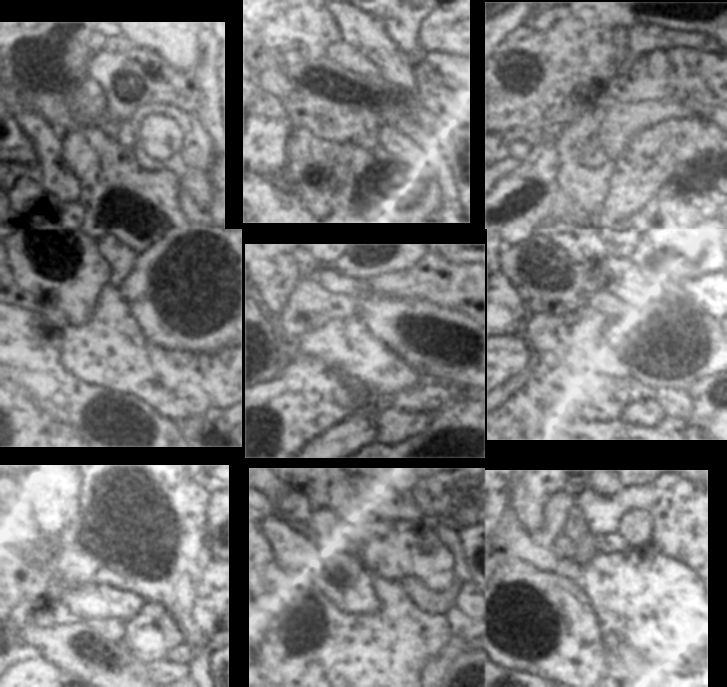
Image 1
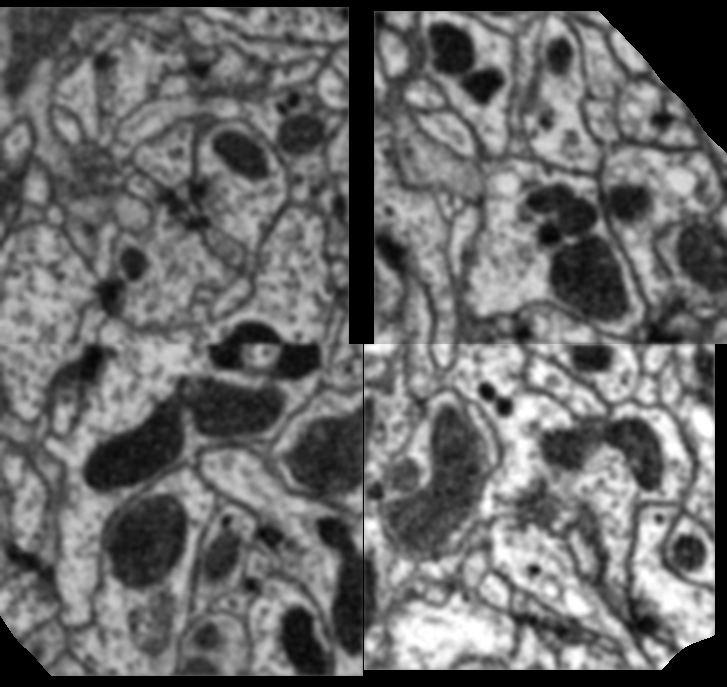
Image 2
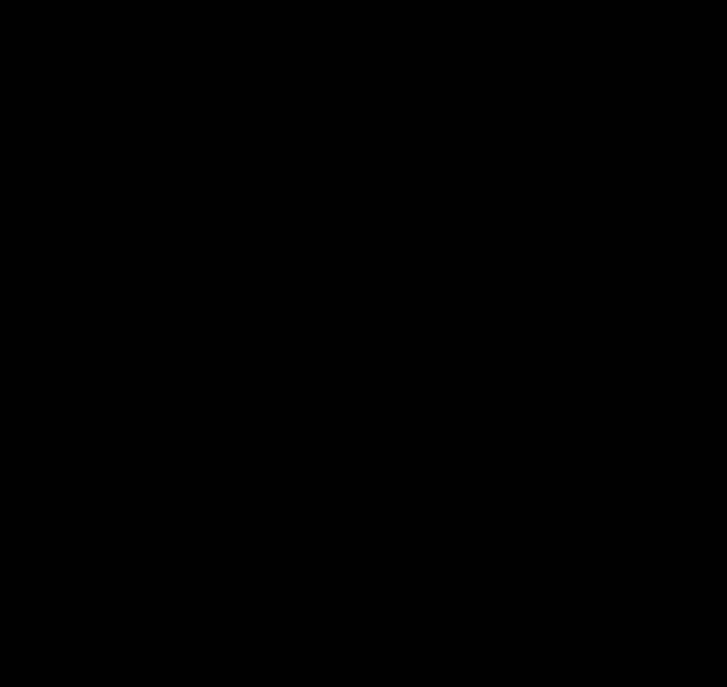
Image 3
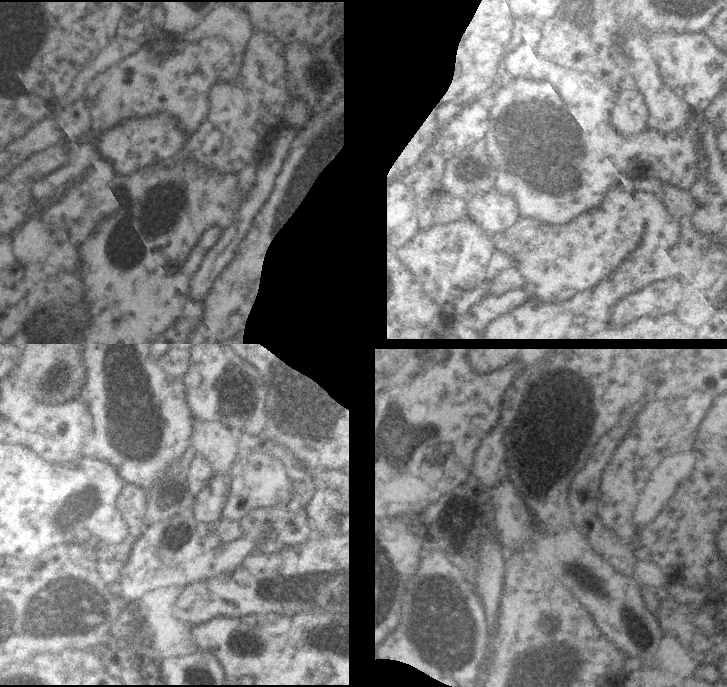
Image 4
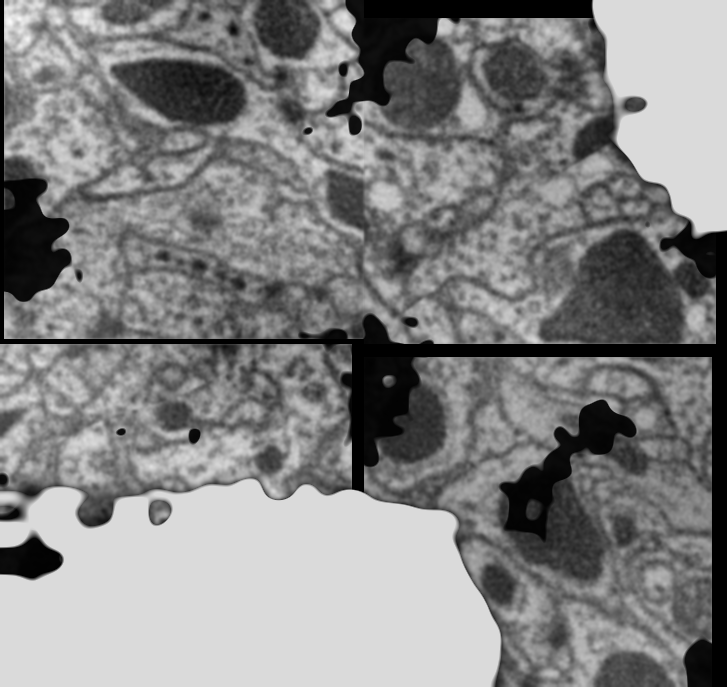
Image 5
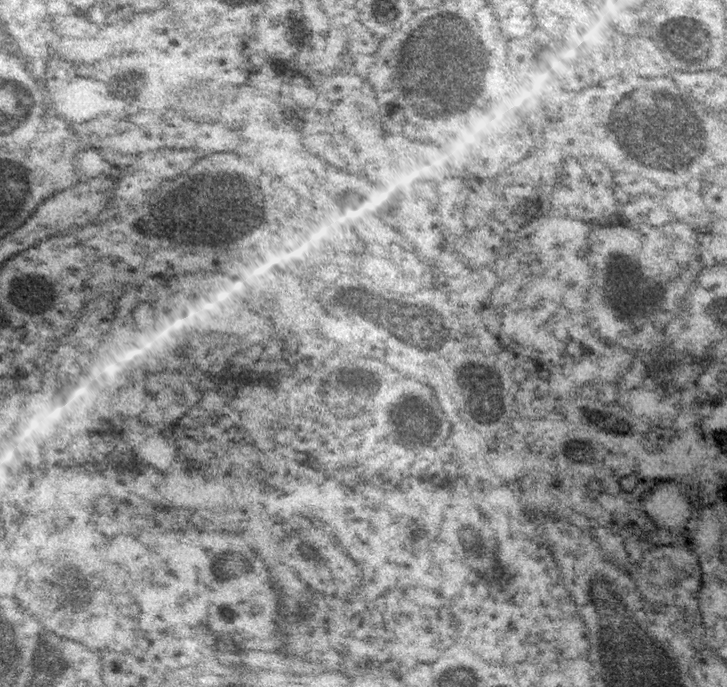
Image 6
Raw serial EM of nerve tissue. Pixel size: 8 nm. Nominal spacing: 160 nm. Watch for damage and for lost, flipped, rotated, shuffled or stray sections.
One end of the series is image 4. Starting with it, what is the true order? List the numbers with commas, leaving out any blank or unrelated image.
4, 6, 1, 5, 2

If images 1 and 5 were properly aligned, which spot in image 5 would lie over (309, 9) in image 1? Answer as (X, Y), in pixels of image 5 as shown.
(318, 241)

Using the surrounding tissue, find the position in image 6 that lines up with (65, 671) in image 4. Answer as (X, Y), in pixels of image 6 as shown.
(413, 415)

